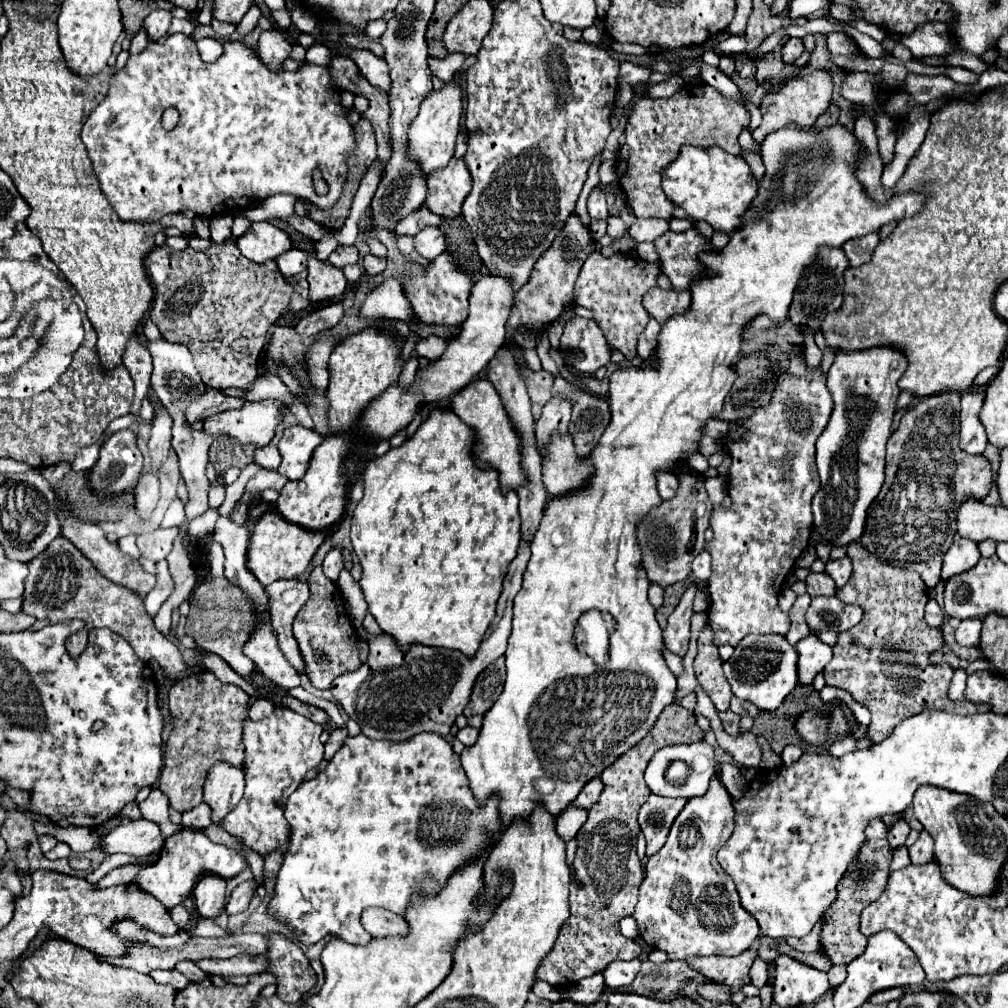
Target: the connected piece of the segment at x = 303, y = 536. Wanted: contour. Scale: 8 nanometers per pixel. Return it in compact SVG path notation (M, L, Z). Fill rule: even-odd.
M266 512L256 522L256 526L252 530L246 566L262 586L268 586L268 584L272 584L274 580L280 580L280 578L298 578L302 572L306 572L312 556L316 554L316 550L320 548L324 538L326 538L324 532L304 530L296 524L282 520L278 512Z

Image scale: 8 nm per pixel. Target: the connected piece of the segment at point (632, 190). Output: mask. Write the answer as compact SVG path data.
M704 84L704 86L684 86L680 88L674 96L670 98L640 98L630 114L628 126L626 126L626 148L622 150L622 158L618 162L618 184L622 188L622 192L626 194L626 202L630 206L630 210L640 218L648 218L648 216L656 216L656 218L664 218L670 220L672 218L672 210L674 204L664 196L662 186L660 186L660 172L678 156L680 146L690 144L690 146L700 146L700 148L710 148L710 146L720 146L722 150L730 152L730 154L740 154L740 146L738 146L738 136L740 132L748 126L750 122L750 114L748 110L734 98L724 96L720 90Z

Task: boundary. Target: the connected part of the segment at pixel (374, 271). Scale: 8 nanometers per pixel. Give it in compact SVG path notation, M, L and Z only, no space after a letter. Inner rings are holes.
M368 254L368 256L364 256L362 266L364 266L364 272L368 276L378 276L378 274L382 274L386 270L386 258L376 258L376 256Z

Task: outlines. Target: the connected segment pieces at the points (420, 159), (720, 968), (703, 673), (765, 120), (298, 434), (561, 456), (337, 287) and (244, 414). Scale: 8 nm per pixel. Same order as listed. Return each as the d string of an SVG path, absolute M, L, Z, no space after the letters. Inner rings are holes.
M450 80L444 86L444 90L438 92L434 90L420 104L420 112L408 128L408 158L420 166L424 176L430 176L430 172L444 168L452 160L460 128L460 116L462 116L462 84L456 80Z
M754 948L744 950L734 958L720 958L720 956L690 956L686 962L690 968L698 968L698 972L718 984L726 984L730 988L740 988L750 984L750 966L754 964L758 952Z
M704 626L698 636L698 656L694 660L694 670L698 684L708 692L718 712L726 712L732 690L722 672L722 660L718 656L718 648L712 644L712 628Z
M814 70L808 76L798 76L798 78L788 80L778 92L772 92L772 94L764 96L764 100L760 104L762 124L760 124L758 130L752 132L752 138L758 144L762 144L762 140L770 132L776 132L776 130L780 130L788 124L796 122L796 126L802 126L802 128L814 126L818 116L824 114L826 108L830 106L830 96L832 96L832 80L830 80L830 74L826 70ZM802 114L804 114L804 120L802 120Z
M304 426L286 428L278 442L278 450L282 456L282 464L278 472L288 480L300 480L306 474L312 452L320 442L322 436L314 430L308 430Z
M556 432L556 436L552 436L548 446L540 450L540 456L542 456L542 484L548 492L548 500L552 496L562 496L564 492L574 492L576 488L582 488L594 474L592 462L586 462L586 458L578 456L570 434L560 436L560 432Z
M308 256L308 284L312 304L340 300L348 288L342 270L328 262L320 262L314 256Z
M254 400L254 402L246 402L242 408L236 410L224 410L216 416L208 416L204 418L204 432L212 434L214 440L234 440L242 446L252 444L256 448L264 448L270 444L270 440L274 438L276 428L282 424L286 410L290 408L288 402L284 400Z

